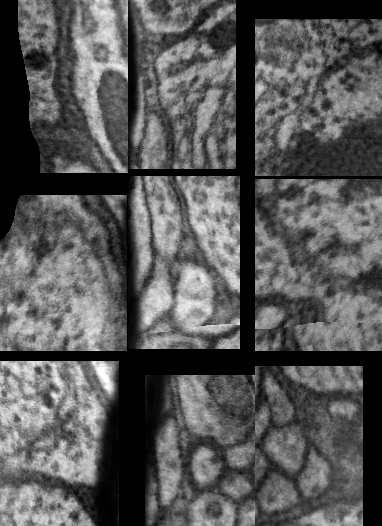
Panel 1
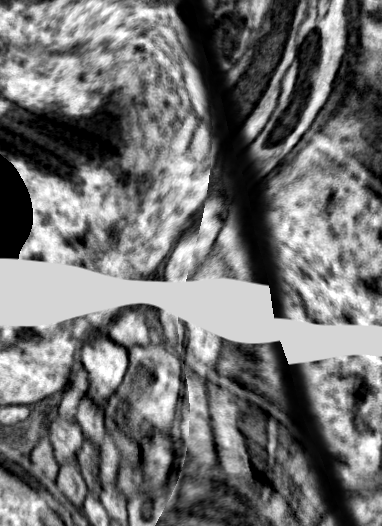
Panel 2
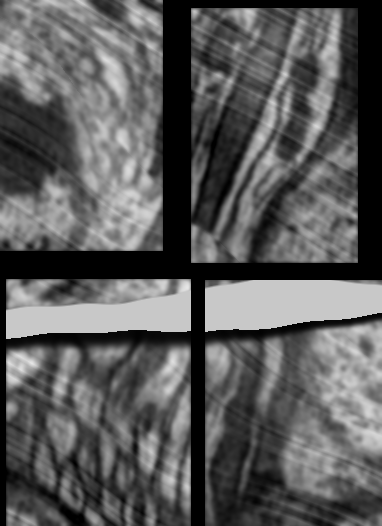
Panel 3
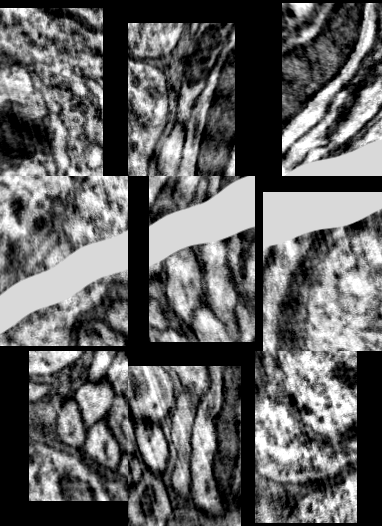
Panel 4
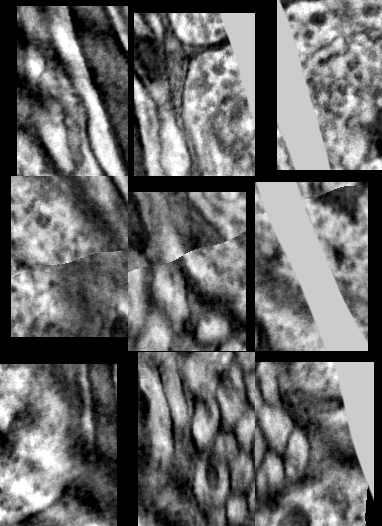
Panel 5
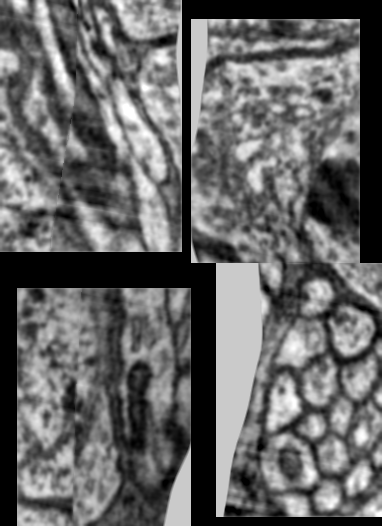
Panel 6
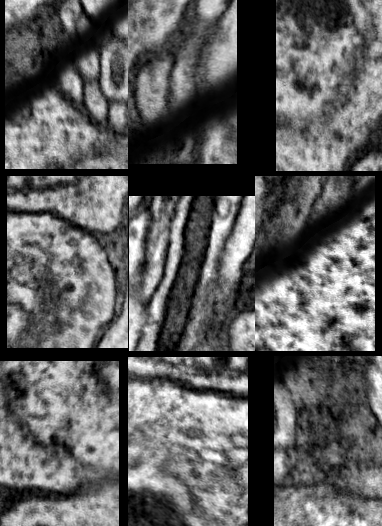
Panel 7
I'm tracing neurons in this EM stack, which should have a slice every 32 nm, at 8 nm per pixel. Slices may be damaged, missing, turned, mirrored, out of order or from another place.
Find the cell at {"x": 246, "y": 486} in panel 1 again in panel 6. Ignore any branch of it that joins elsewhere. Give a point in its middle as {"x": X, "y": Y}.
{"x": 312, "y": 429}

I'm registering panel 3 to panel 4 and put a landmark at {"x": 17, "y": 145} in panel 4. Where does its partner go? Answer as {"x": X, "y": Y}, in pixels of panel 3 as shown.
{"x": 33, "y": 150}

